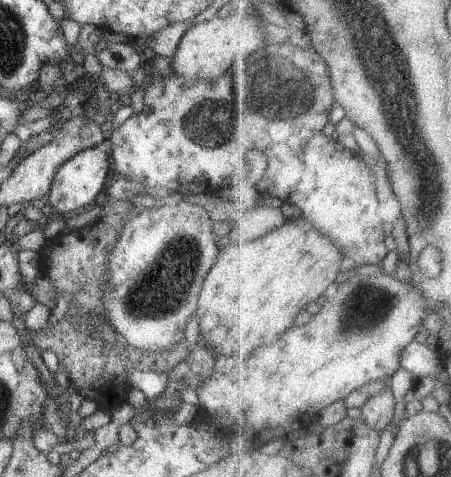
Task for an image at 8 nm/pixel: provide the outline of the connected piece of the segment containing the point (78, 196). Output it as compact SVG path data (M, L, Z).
M97 146L84 149L72 158L67 159L54 174L52 186L48 192L48 203L65 217L72 211L92 204L96 200L96 196L102 192L104 184L106 184L110 164L106 152L101 151Z

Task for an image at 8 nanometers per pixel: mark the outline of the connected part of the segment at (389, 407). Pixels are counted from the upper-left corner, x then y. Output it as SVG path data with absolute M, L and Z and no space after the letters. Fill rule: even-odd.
M388 388L374 396L366 406L364 406L362 418L366 419L368 426L372 426L375 430L386 430L392 424L394 420L394 414L396 414L396 396L394 396L394 390Z

